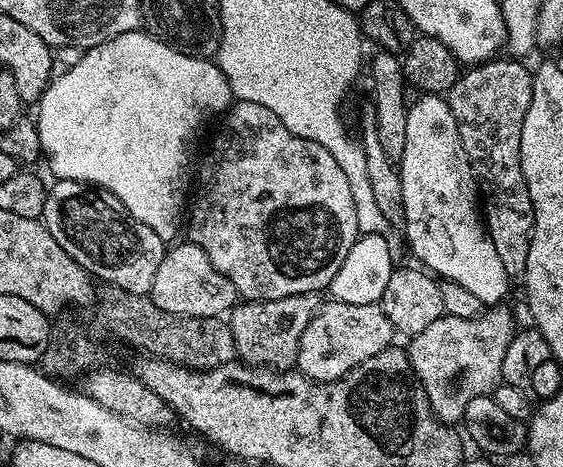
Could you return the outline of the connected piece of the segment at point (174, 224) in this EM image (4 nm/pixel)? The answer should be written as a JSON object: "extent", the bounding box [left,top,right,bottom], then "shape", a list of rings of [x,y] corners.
{"extent":[36,31,231,243],"shape":[[[135,31],[85,50],[75,66],[63,68],[37,102],[36,124],[45,160],[50,160],[55,178],[86,181],[112,191],[140,223],[152,227],[163,243],[170,243],[184,225],[184,206],[196,165],[194,140],[206,121],[225,114],[231,104],[228,79],[213,60],[181,53],[145,31]]]}

